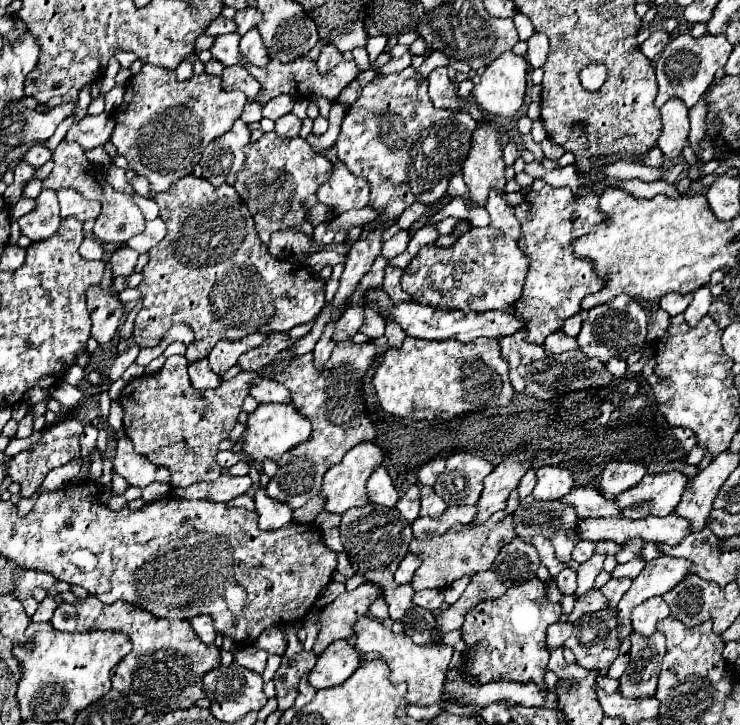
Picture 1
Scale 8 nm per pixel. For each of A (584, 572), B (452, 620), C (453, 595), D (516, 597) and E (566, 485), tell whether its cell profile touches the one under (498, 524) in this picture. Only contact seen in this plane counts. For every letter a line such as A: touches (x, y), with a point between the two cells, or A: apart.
A: apart
B: touches (495, 559)
C: touches (455, 580)
D: apart
E: apart

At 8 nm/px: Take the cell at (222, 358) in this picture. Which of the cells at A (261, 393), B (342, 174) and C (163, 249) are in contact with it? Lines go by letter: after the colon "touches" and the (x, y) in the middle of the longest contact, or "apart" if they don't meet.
A: apart
B: apart
C: touches (235, 339)

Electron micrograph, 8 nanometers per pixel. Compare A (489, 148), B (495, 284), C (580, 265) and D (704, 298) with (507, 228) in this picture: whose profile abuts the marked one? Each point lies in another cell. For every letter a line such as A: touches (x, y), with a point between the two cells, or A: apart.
A: touches (489, 193)
B: touches (502, 234)
C: touches (518, 221)
D: apart

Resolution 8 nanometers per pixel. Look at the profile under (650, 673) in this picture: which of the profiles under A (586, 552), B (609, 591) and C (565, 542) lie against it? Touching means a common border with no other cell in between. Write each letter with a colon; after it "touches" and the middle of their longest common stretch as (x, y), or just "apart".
A: apart
B: apart
C: apart

